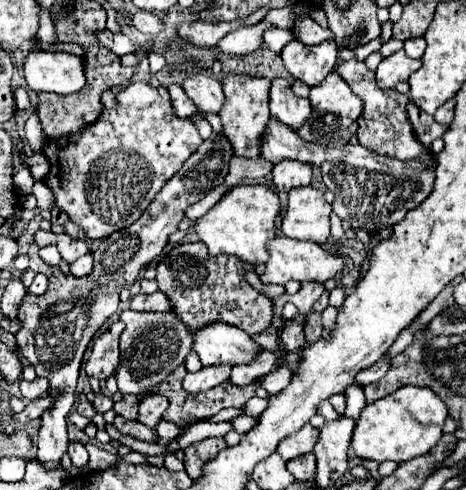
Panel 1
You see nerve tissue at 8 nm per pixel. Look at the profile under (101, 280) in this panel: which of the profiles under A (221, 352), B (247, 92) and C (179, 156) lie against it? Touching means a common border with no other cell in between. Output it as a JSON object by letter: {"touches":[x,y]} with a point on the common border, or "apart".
{"A":"apart","B":{"touches":[229,142]},"C":{"touches":[155,196]}}

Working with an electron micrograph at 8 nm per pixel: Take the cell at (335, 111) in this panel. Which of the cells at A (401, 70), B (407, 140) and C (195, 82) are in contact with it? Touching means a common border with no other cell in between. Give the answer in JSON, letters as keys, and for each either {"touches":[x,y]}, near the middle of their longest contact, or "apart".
{"A":"apart","B":{"touches":[354,91]},"C":"apart"}

